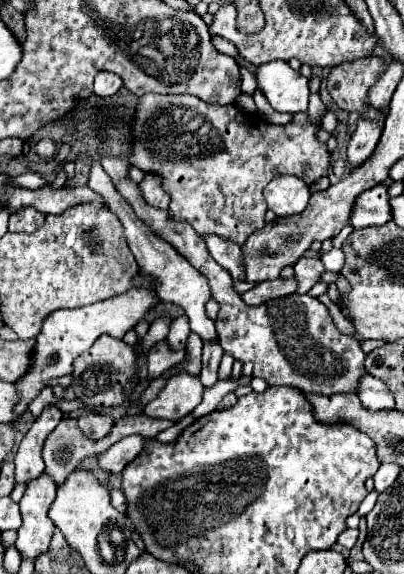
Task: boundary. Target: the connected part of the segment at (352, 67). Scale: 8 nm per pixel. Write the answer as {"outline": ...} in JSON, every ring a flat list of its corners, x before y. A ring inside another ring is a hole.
{"outline":[[362,57,336,65,328,75,328,91,332,101,346,113,360,113,366,119,384,121,380,111,366,105,366,93,380,79,386,67,388,65,378,57]]}

